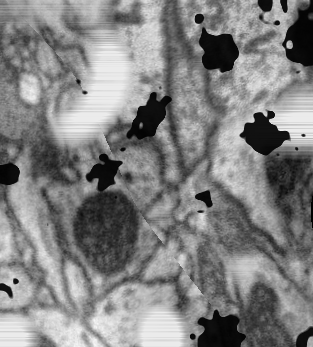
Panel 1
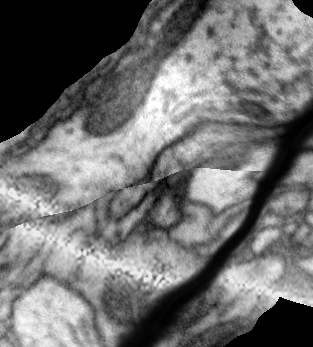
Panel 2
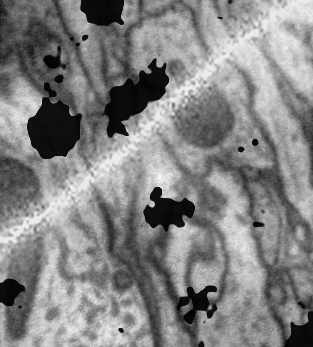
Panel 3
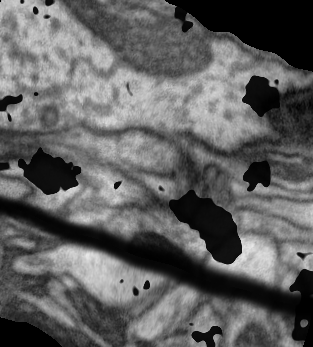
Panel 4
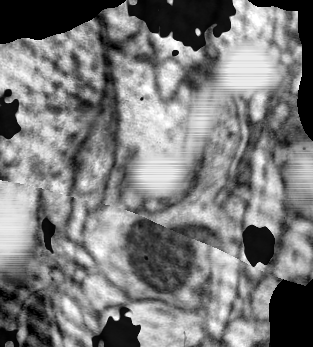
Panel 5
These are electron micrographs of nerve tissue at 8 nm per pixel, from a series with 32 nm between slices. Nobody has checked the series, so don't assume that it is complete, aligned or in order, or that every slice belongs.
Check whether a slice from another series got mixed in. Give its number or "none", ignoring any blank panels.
none

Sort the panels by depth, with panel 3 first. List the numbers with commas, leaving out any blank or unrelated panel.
3, 4, 2, 5, 1

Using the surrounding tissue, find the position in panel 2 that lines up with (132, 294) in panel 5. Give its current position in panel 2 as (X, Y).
(85, 286)

